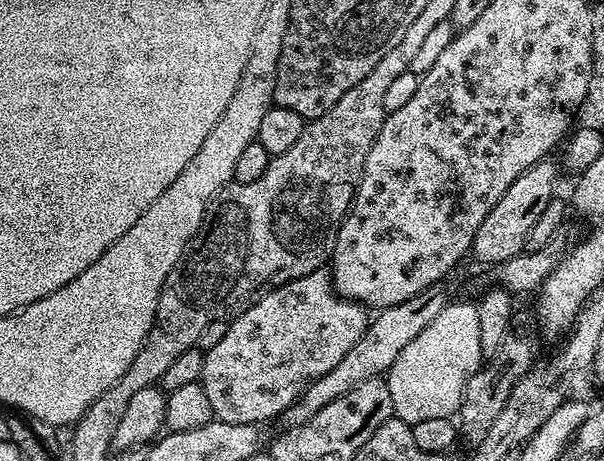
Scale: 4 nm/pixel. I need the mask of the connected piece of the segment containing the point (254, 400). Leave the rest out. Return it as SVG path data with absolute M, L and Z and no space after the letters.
M319 269L299 279L274 287L256 305L252 305L242 315L229 320L227 333L218 345L204 354L201 384L215 416L225 423L251 423L262 425L265 419L277 420L288 410L328 369L348 354L348 349L360 341L368 322L367 308L351 299L343 299L334 291L330 272Z

